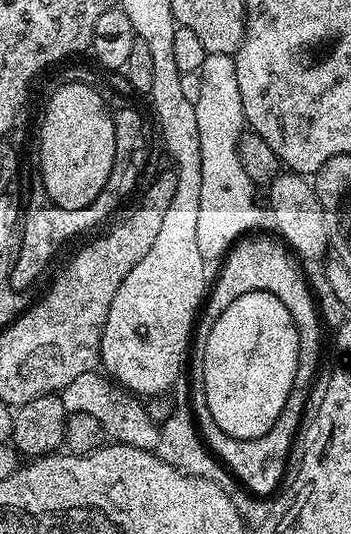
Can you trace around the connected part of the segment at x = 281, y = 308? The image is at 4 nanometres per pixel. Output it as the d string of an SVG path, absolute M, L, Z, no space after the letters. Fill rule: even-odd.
M246 292L211 323L205 342L205 398L213 422L238 440L261 438L277 422L297 374L299 335L289 310L268 292Z

